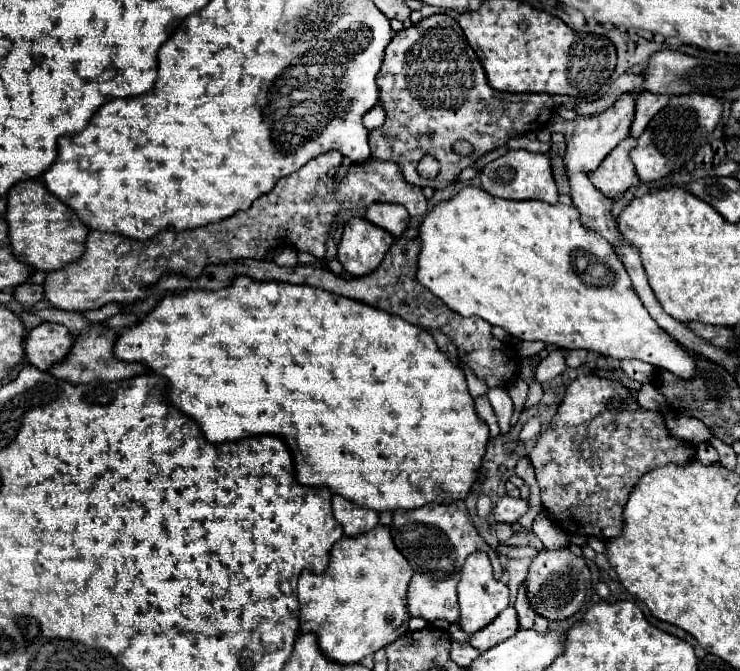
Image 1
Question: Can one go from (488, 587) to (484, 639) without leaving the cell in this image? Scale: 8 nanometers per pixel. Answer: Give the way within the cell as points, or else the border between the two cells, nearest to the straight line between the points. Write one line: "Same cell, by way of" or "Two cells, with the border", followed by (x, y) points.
Two cells, with the border (470, 637), (475, 635), (481, 628), (487, 626), (489, 622), (492, 622), (512, 603)

